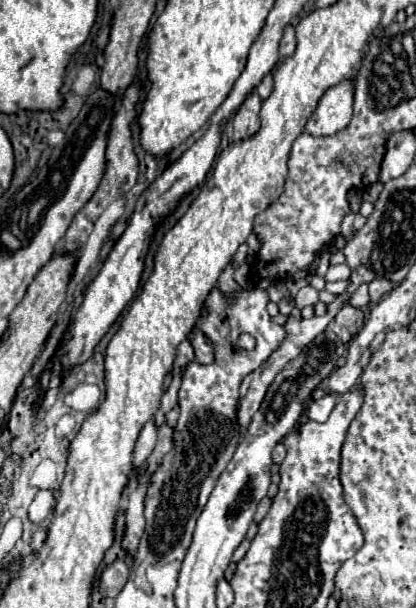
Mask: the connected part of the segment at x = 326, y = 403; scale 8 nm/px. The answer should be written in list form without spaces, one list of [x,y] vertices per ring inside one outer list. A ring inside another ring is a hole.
[[[325,395],[325,397],[317,399],[317,401],[313,401],[311,407],[307,409],[309,419],[311,421],[317,421],[317,423],[325,423],[329,419],[335,403],[337,403],[337,397],[335,395]]]

